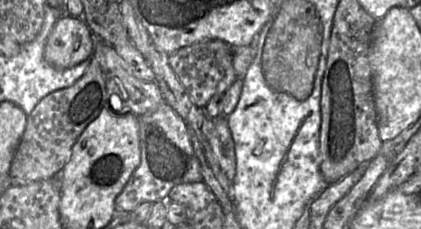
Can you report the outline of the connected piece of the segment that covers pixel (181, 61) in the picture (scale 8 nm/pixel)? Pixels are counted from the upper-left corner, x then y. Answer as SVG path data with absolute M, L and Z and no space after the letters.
M219 39L182 47L169 55L168 62L192 102L199 108L204 108L215 94L226 91L237 79L233 67L232 47Z

